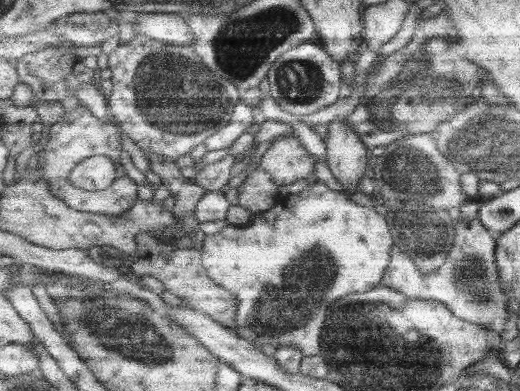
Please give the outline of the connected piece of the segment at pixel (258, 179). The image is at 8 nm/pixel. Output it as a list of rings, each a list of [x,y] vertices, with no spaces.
[[[260,166],[242,182],[238,188],[238,204],[246,208],[250,214],[258,216],[272,210],[280,198],[280,184],[272,180],[272,176]]]

